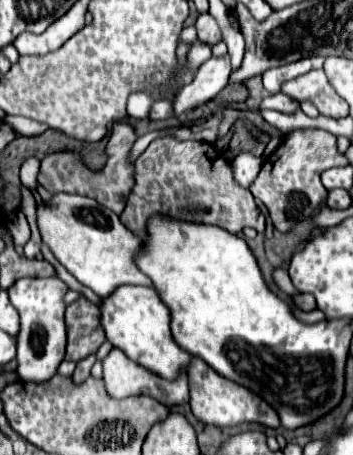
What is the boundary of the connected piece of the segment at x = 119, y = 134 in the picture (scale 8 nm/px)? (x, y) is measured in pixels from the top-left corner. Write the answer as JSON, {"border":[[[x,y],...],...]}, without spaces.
{"border":[[[117,123],[113,127],[113,133],[109,137],[107,143],[107,163],[101,171],[89,171],[77,155],[73,153],[55,153],[51,157],[45,157],[45,161],[41,161],[41,171],[39,171],[39,183],[43,189],[47,189],[51,195],[55,193],[71,193],[71,195],[83,195],[83,197],[91,197],[95,199],[99,205],[109,207],[113,213],[121,215],[129,189],[133,187],[133,167],[125,163],[125,157],[133,145],[133,141],[137,139],[137,135],[133,133],[133,129],[127,123]]]}

